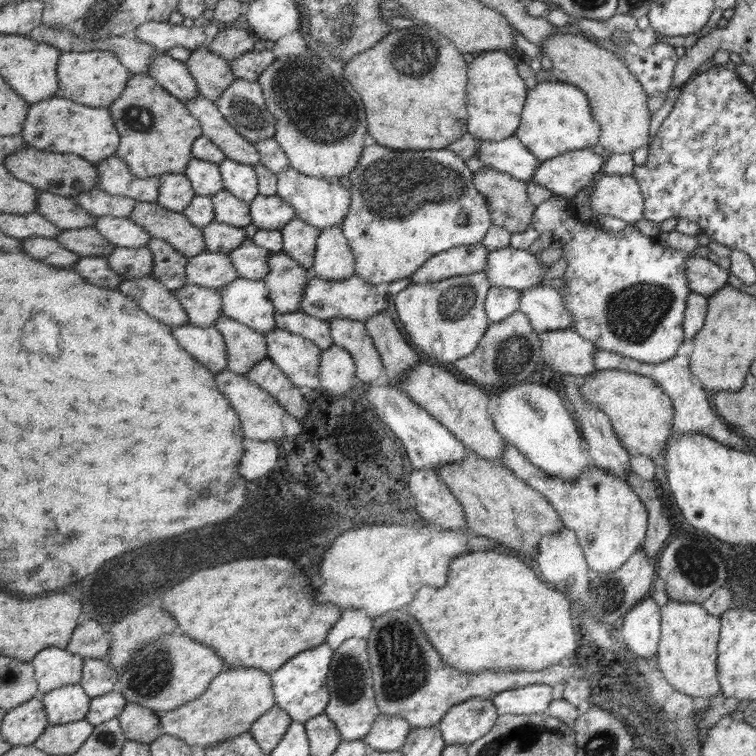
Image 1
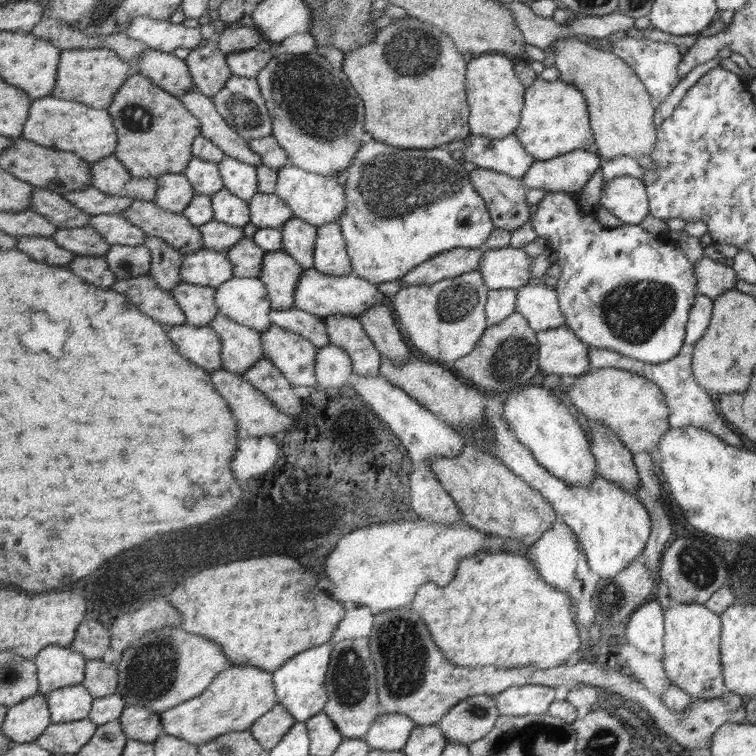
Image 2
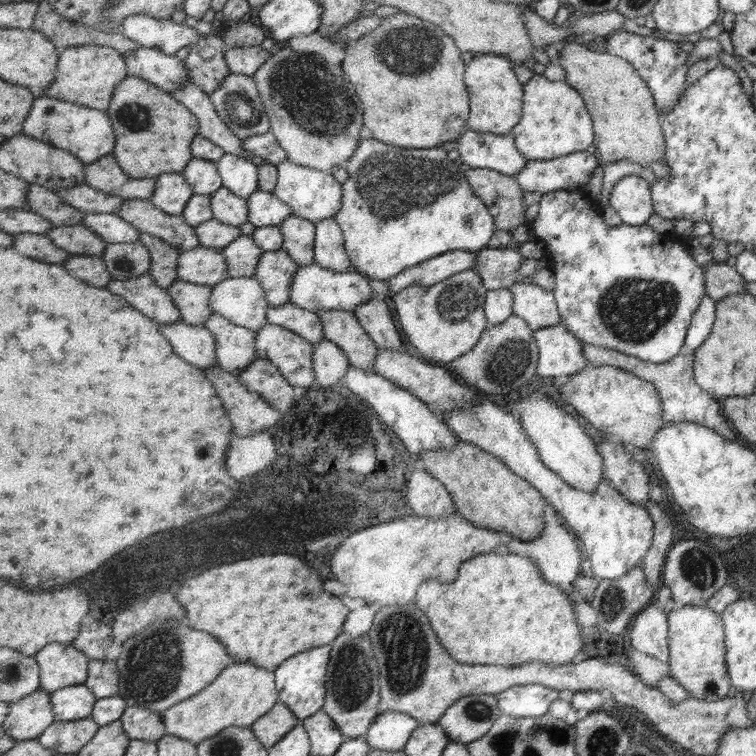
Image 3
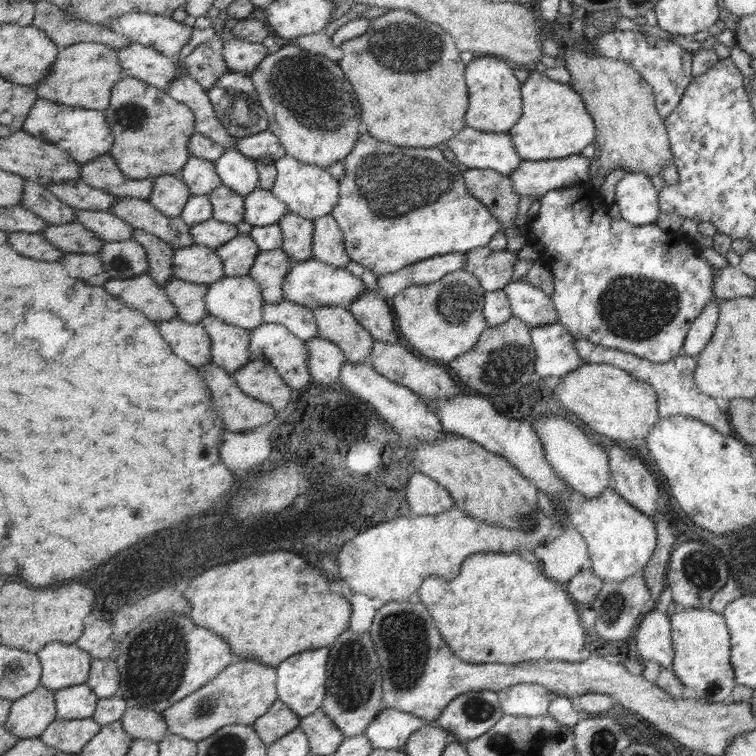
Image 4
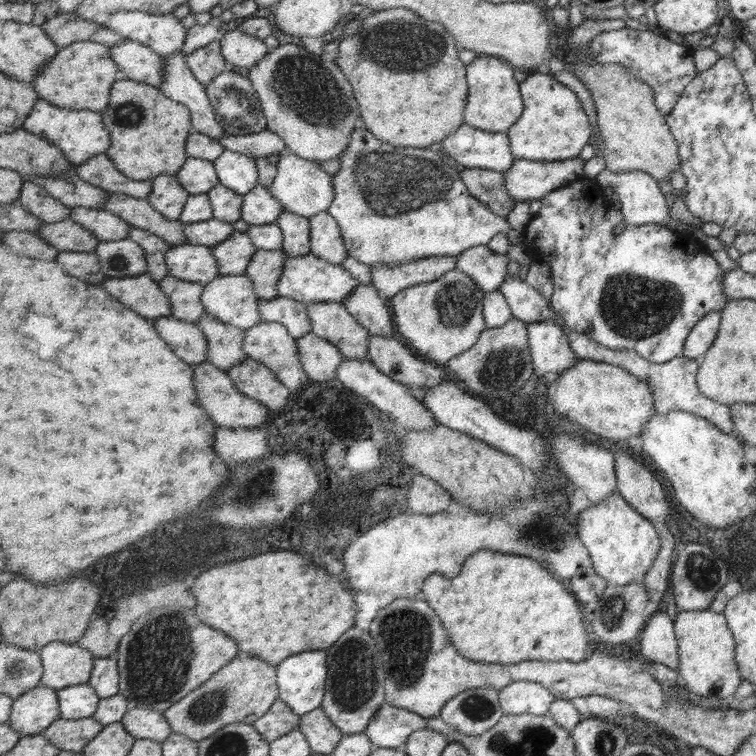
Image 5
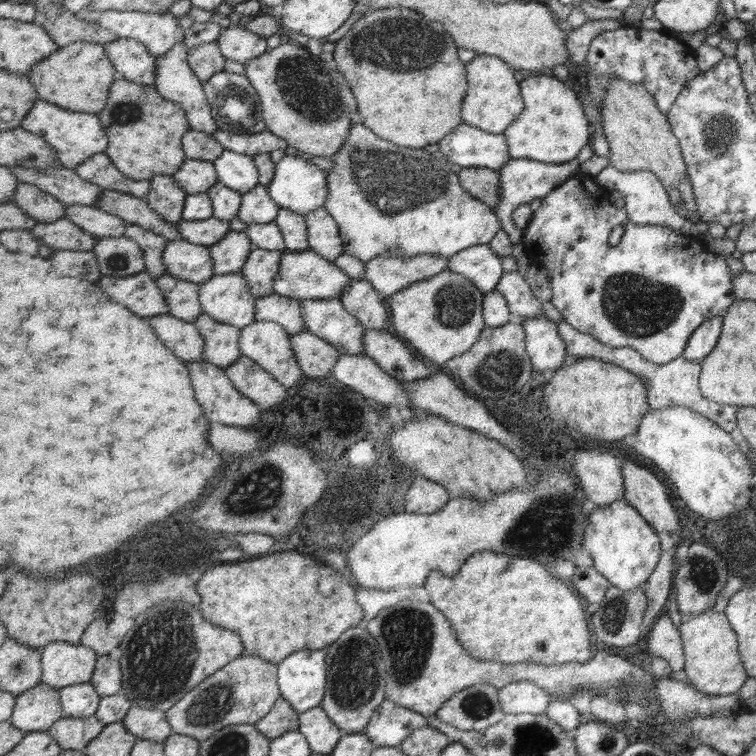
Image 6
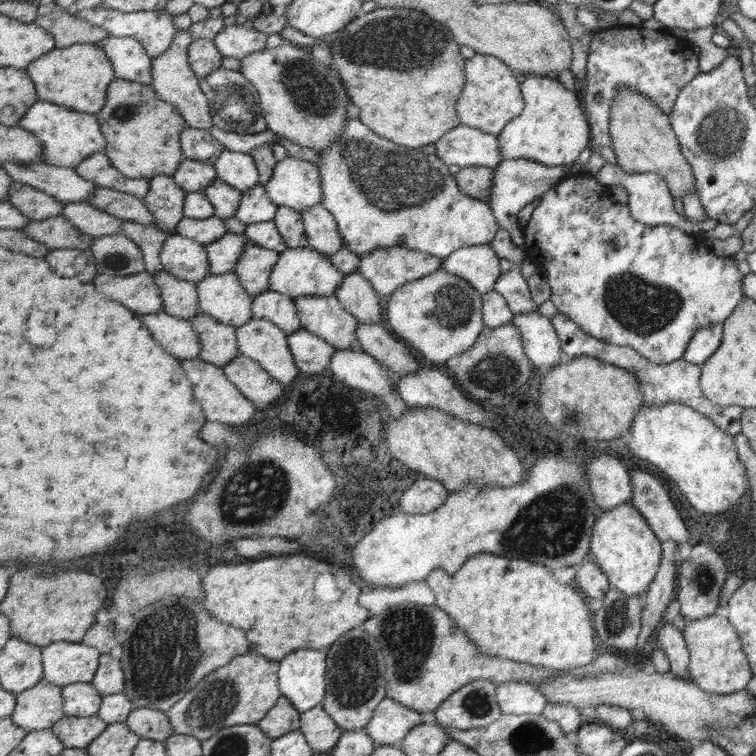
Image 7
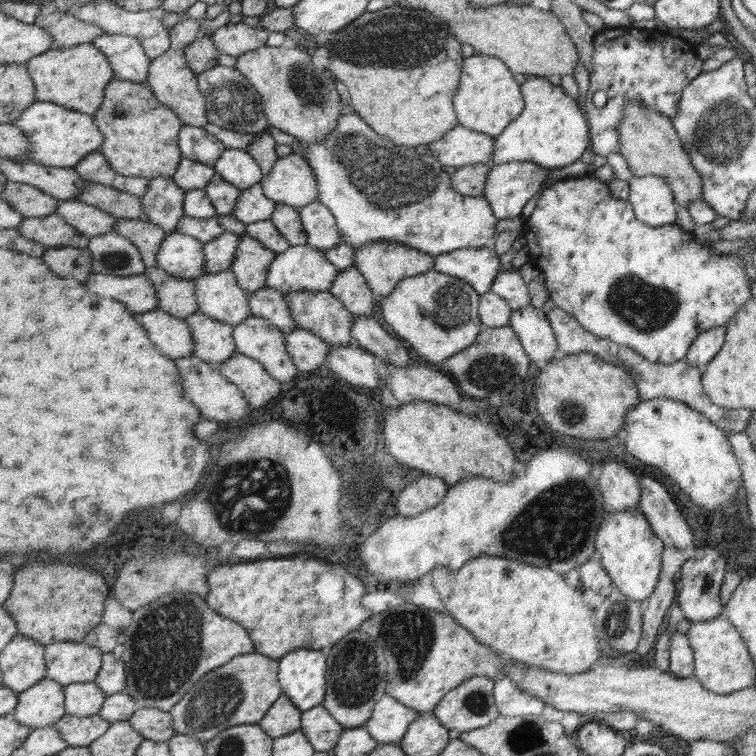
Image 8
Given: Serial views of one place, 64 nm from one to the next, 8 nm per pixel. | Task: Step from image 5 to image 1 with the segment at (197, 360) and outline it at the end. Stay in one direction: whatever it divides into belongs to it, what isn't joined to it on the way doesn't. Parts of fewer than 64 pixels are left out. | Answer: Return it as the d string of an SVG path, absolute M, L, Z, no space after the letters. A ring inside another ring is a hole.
M189 323L173 328L179 344L216 375L228 369L226 340L217 327L200 327Z

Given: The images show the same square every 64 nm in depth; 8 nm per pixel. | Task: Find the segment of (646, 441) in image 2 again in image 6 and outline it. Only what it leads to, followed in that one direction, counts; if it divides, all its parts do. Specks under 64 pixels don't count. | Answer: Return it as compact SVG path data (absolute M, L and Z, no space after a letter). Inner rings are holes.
M579 359L573 364L565 364L549 374L545 382L545 398L551 410L551 416L561 426L573 428L583 436L599 438L599 440L621 440L629 434L634 434L640 424L641 417L648 411L647 389L640 377L624 368L599 359Z

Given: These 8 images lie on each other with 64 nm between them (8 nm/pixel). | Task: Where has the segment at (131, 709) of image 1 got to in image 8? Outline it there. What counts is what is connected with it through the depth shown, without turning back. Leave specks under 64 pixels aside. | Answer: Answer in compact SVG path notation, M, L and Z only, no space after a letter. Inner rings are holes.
M140 708L129 721L137 732L149 740L168 742L177 734L172 713L159 708Z

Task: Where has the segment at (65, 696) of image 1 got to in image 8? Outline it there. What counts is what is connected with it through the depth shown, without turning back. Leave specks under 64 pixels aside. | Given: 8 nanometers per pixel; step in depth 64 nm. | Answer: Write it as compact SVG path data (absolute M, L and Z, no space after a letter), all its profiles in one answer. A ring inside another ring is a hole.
M95 681L69 684L64 691L67 712L80 717L100 714L107 698L104 689Z

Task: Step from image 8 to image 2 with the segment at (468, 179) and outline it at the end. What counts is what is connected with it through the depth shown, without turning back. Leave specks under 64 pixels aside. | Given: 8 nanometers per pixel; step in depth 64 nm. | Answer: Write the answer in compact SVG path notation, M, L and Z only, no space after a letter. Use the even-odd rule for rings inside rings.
M475 167L470 173L473 186L486 200L489 212L497 228L516 231L523 228L531 218L531 205L527 203L527 186L521 179L488 168Z

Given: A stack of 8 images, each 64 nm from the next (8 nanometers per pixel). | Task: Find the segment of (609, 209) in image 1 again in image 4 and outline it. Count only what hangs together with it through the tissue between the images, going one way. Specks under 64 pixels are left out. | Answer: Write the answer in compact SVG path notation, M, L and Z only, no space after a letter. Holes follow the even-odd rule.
M625 172L614 188L614 202L621 219L632 225L653 223L659 216L659 192L641 172Z

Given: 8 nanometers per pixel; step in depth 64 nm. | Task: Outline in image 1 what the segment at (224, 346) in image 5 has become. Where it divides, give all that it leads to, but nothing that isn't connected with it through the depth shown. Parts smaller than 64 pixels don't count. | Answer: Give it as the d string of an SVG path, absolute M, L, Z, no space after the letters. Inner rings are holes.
M225 314L215 327L226 340L230 371L246 375L257 363L268 358L268 340L264 333Z

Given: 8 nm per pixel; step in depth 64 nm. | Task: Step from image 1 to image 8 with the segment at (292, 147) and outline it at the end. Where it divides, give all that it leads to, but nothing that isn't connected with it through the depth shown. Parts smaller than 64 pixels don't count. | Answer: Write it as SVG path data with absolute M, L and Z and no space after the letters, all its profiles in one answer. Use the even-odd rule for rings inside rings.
M265 46L241 55L235 64L261 94L262 105L267 119L269 119L269 125L279 131L291 134L297 141L304 142L304 144L326 140L329 134L337 129L337 123L341 119L341 94L339 94L339 88L333 80L333 74L327 70L317 70L311 57L311 51L300 46L296 48L285 48L285 46L269 48L269 46Z

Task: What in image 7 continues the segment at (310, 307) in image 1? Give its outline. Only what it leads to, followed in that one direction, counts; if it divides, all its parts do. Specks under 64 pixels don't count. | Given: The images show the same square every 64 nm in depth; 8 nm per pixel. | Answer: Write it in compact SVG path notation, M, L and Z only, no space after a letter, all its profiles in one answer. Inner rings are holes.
M309 247L288 248L280 252L280 260L277 261L270 278L270 290L285 294L291 298L298 296L333 296L341 286L344 276L330 257L317 249Z

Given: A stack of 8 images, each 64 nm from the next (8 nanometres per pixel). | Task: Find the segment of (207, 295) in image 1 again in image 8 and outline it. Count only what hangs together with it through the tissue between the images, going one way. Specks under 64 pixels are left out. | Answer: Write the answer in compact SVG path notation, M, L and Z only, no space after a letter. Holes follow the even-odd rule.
M159 267L147 268L145 275L156 288L161 310L182 319L200 310L195 281L173 276Z

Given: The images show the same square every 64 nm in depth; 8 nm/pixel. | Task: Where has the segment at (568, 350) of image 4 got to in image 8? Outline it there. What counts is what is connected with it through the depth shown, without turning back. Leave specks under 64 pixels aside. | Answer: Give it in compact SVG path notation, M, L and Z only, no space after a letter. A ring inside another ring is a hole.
M529 305L513 310L509 325L520 336L525 352L529 353L536 366L541 367L559 355L556 332L543 309Z

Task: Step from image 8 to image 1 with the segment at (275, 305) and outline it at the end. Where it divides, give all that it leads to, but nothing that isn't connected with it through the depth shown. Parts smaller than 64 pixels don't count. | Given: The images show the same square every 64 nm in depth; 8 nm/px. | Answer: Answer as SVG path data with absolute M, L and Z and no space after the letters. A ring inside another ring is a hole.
M303 310L287 312L285 314L277 312L276 321L277 326L281 328L281 330L298 334L314 342L319 348L322 348L322 350L327 350L334 345L330 322L317 318Z

